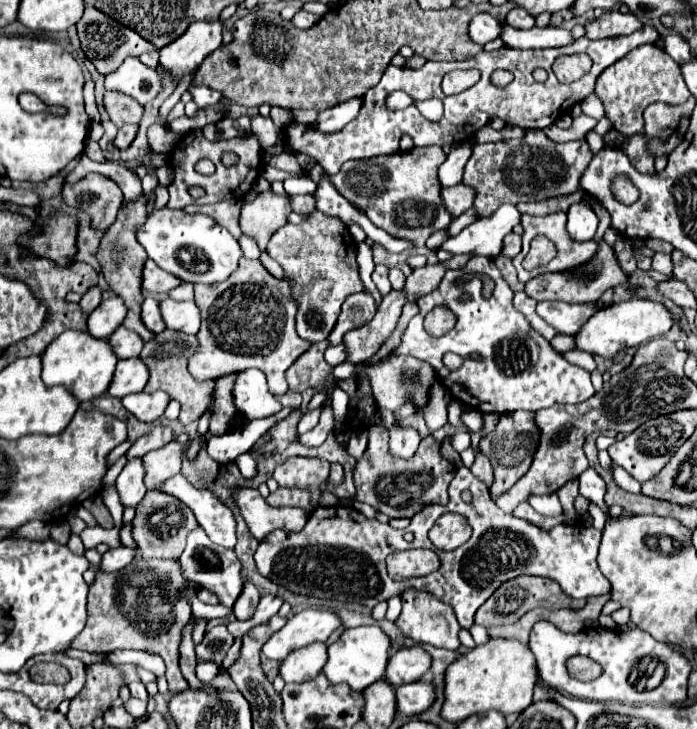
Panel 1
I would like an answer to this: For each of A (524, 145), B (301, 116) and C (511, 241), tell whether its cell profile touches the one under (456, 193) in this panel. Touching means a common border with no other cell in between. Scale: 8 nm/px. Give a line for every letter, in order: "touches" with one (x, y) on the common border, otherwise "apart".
A: touches (473, 189)
B: apart
C: apart

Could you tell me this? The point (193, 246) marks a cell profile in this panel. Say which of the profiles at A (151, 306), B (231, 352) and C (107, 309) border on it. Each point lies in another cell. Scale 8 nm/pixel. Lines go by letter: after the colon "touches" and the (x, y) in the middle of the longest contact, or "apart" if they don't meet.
A: apart
B: touches (220, 281)
C: apart

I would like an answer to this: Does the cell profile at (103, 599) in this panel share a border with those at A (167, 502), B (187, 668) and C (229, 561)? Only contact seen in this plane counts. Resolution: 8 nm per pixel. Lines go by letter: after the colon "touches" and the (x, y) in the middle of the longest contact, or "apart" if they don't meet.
A: touches (160, 558)
B: touches (178, 654)
C: touches (184, 575)

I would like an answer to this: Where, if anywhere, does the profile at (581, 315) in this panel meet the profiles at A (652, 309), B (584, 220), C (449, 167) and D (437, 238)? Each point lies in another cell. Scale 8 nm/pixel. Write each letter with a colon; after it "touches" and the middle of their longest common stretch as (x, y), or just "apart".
A: touches (586, 321)
B: apart
C: apart
D: apart

